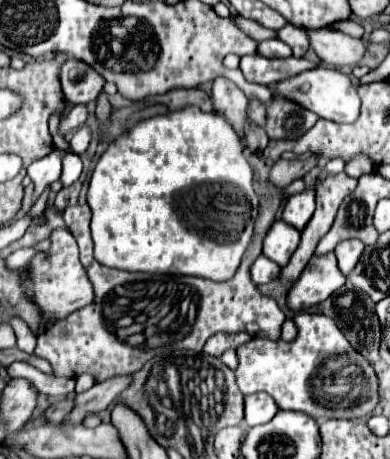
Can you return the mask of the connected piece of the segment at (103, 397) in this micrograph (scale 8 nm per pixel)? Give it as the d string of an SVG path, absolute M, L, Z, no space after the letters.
M117 375L103 383L95 383L89 391L75 397L77 405L67 415L67 423L81 423L87 413L99 413L109 407L111 401L119 397L121 391L125 391L131 385L131 375Z

